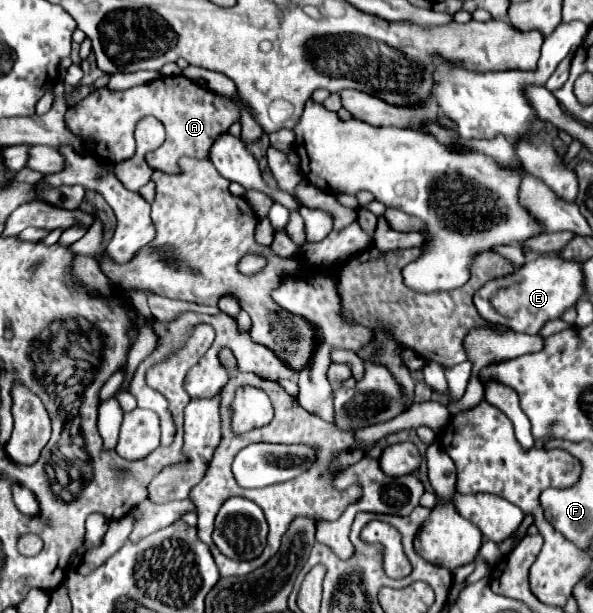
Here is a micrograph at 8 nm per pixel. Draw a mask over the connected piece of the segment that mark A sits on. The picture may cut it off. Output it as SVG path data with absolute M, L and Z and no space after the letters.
M176 75L176 77L158 77L156 81L130 87L126 91L110 91L108 87L98 87L82 101L78 101L74 107L68 107L66 125L70 127L72 133L82 137L86 135L98 141L96 147L98 159L106 163L120 163L136 153L134 129L138 121L144 119L146 115L156 117L166 127L166 141L158 147L158 151L152 151L146 157L152 169L160 169L164 173L178 173L180 157L194 157L194 159L208 157L212 141L240 119L236 103L208 89L198 87L192 79L184 75Z

